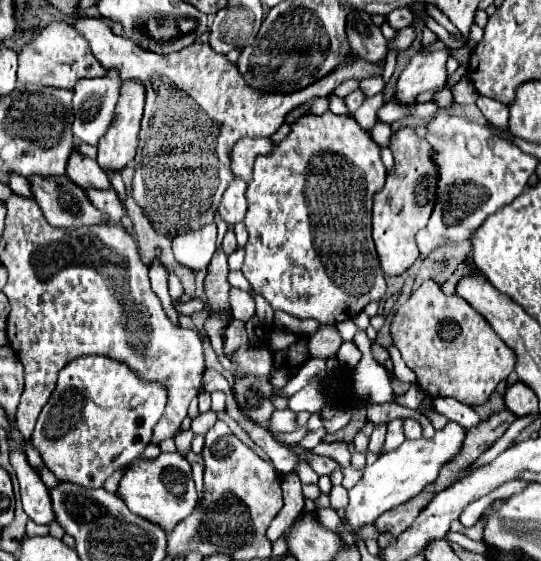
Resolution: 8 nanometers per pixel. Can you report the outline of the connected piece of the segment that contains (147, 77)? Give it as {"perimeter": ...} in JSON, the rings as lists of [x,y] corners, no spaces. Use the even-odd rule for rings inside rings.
{"perimeter":[[[78,18],[76,30],[90,42],[92,54],[106,70],[118,70],[122,82],[144,82],[146,104],[136,152],[132,196],[150,218],[156,232],[168,236],[214,222],[222,194],[234,180],[230,170],[230,150],[236,140],[244,136],[268,138],[300,104],[312,98],[330,96],[330,92],[348,78],[362,80],[366,76],[382,74],[384,68],[384,62],[380,66],[358,58],[356,62],[344,62],[344,66],[328,74],[328,78],[322,78],[308,88],[290,94],[266,94],[248,86],[236,70],[236,62],[214,52],[210,44],[194,42],[180,52],[154,54],[142,50],[126,36],[116,36],[110,26],[98,18]]]}

